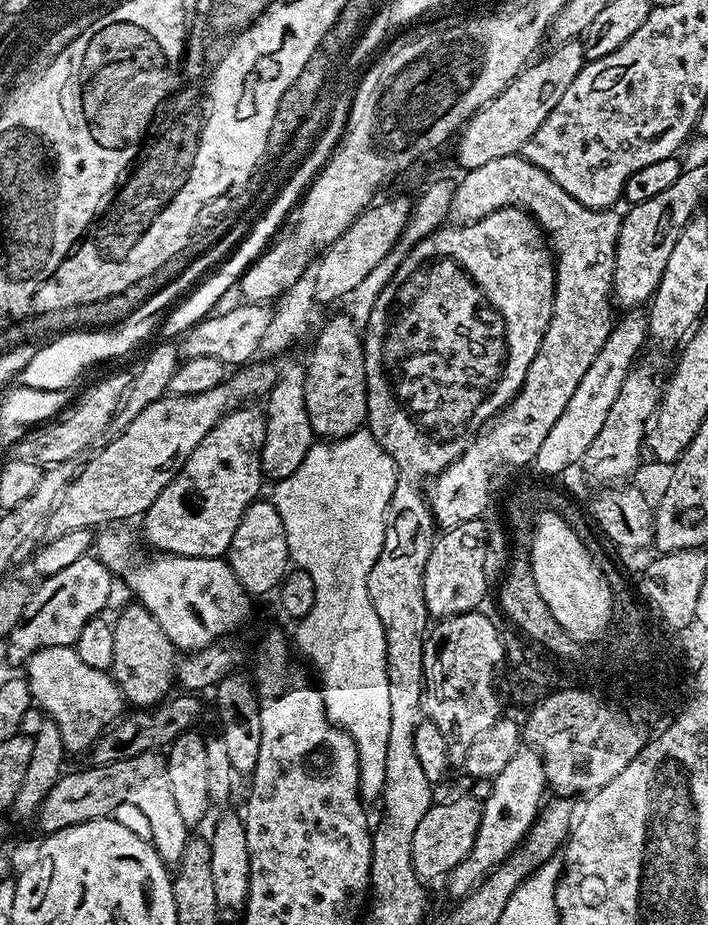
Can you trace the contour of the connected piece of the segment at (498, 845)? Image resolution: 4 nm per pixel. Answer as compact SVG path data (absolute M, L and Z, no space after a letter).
M520 747L512 761L497 776L492 777L490 787L492 789L488 797L482 800L478 838L474 838L472 852L462 858L462 862L458 862L458 866L454 866L446 877L448 892L453 898L473 892L524 841L524 835L532 829L545 803L544 792L548 788L543 756L534 748Z

